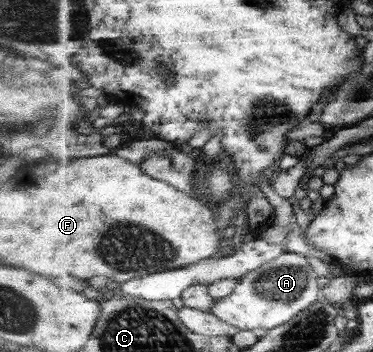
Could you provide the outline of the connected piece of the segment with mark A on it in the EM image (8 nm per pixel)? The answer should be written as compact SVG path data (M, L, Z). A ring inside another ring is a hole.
M285 251L271 263L267 262L245 277L239 279L239 285L232 295L224 301L217 300L212 313L217 318L239 327L241 331L253 329L273 330L275 327L289 323L300 312L305 312L317 303L321 289L317 285L317 273L309 265L307 256ZM255 287L257 287L257 307L255 307Z

